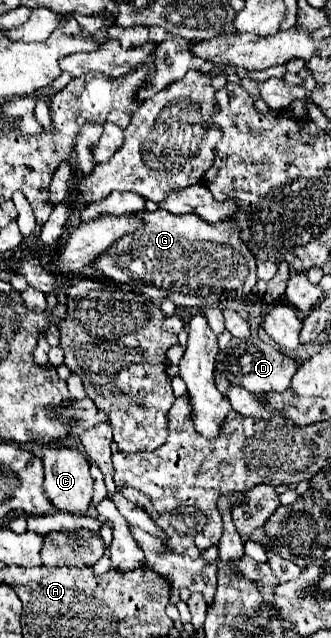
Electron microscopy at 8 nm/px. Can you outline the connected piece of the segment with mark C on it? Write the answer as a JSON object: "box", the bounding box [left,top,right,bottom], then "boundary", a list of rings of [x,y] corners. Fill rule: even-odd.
{"box":[43,448,93,514],"boundary":[[[45,448],[43,450],[45,482],[43,492],[59,512],[81,514],[89,508],[93,496],[93,480],[89,476],[89,464],[79,450],[73,448]]]}

